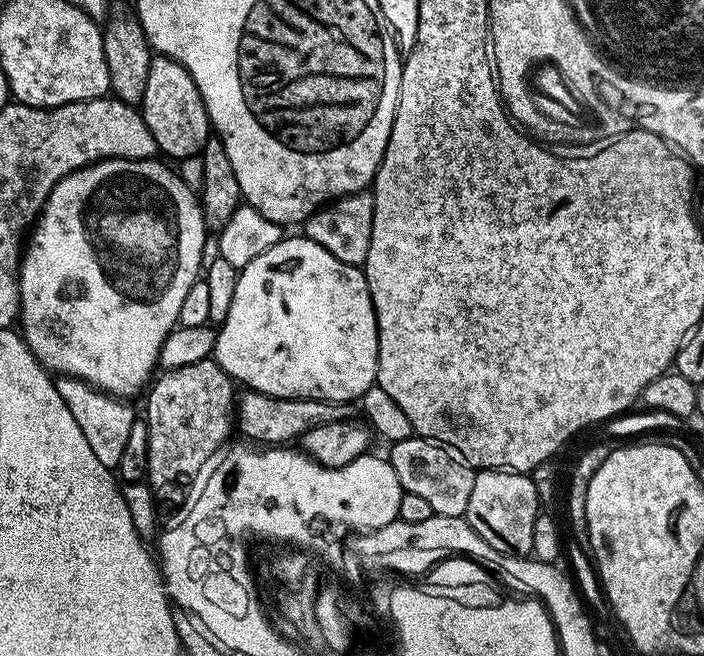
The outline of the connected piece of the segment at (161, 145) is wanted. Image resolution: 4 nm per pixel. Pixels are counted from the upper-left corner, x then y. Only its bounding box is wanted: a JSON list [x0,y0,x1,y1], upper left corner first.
[142,54,210,162]

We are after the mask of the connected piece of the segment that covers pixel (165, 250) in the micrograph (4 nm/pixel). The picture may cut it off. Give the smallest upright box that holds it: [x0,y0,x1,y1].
[18,158,206,398]

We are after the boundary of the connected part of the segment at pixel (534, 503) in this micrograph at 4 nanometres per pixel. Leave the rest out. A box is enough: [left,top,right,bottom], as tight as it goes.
[466,468,542,557]

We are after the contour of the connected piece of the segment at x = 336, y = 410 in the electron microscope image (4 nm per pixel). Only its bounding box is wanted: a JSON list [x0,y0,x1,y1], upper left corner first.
[234,390,349,446]

